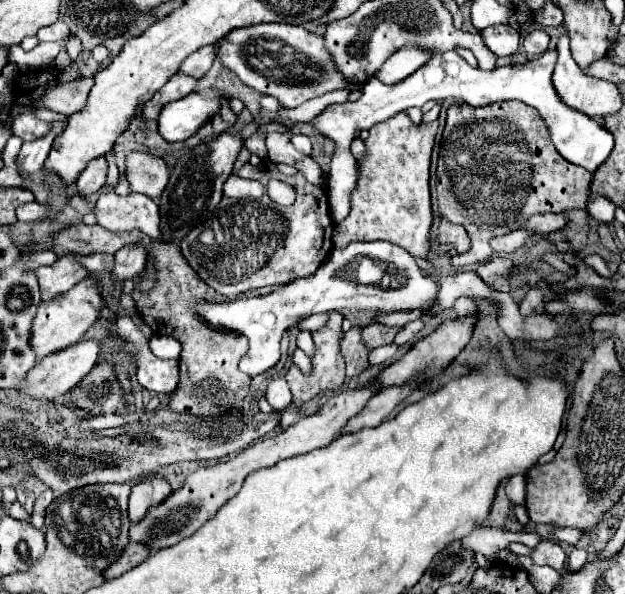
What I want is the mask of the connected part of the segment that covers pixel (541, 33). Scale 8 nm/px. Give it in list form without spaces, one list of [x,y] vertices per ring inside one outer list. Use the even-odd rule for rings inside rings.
[[[531,30],[525,36],[525,52],[527,54],[543,54],[549,44],[549,34],[545,30]]]

